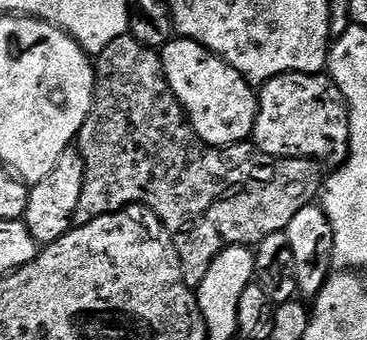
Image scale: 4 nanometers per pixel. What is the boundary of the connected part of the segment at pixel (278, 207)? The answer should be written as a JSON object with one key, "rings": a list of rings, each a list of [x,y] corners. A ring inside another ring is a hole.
{"rings":[[[128,34],[109,42],[109,46],[105,46],[105,50],[98,52],[94,66],[95,97],[93,98],[93,106],[89,110],[89,118],[85,118],[77,137],[77,151],[79,151],[85,162],[85,186],[81,190],[81,202],[77,202],[76,225],[88,224],[102,216],[110,216],[112,212],[119,212],[122,208],[128,208],[131,204],[142,204],[144,208],[152,208],[157,214],[157,218],[161,218],[165,230],[169,230],[169,234],[173,238],[179,261],[183,267],[185,282],[191,289],[195,290],[198,289],[201,278],[205,278],[205,274],[209,271],[211,263],[217,258],[217,254],[221,254],[226,248],[232,248],[233,246],[257,246],[265,238],[269,238],[269,234],[286,232],[289,222],[293,222],[293,217],[300,210],[305,210],[305,206],[316,203],[325,183],[325,172],[319,161],[270,156],[259,151],[251,142],[230,144],[227,148],[212,148],[210,144],[205,143],[191,129],[191,122],[187,119],[187,113],[179,105],[179,100],[173,94],[173,90],[165,78],[163,57],[156,49],[141,46],[141,42],[137,42]]]}

